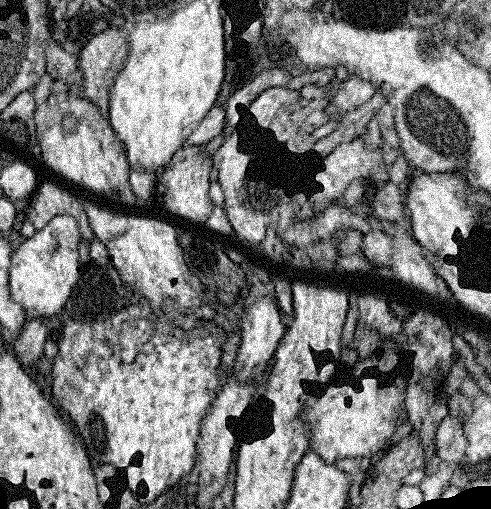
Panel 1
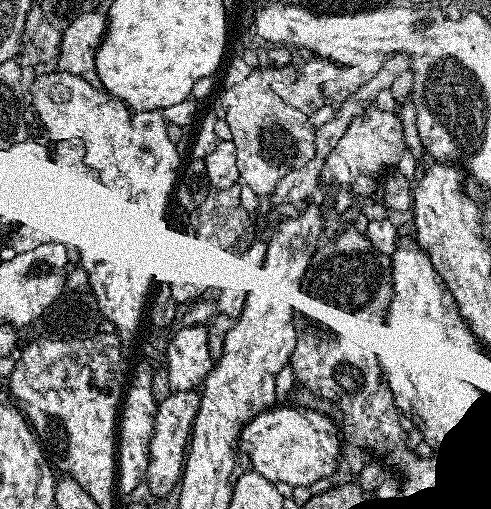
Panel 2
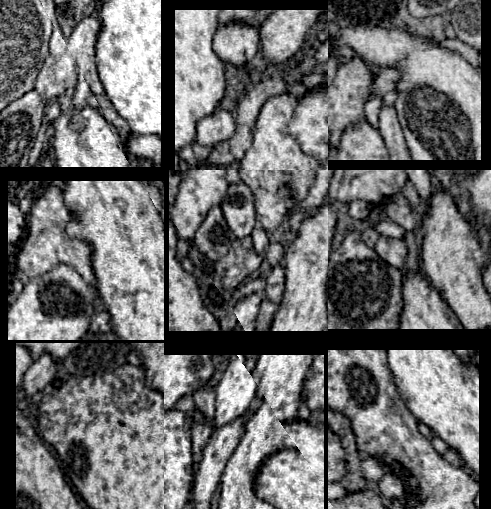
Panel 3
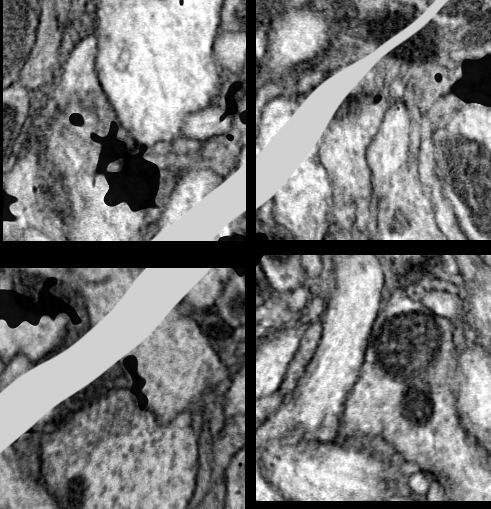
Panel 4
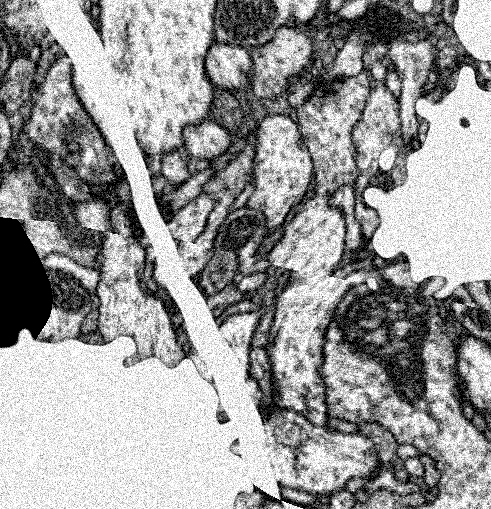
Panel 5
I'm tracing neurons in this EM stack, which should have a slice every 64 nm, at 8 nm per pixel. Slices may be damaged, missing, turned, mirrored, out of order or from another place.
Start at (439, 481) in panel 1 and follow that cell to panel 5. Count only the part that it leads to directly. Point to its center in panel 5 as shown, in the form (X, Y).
(394, 372)

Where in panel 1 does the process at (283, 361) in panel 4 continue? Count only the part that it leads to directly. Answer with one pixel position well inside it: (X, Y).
(263, 329)

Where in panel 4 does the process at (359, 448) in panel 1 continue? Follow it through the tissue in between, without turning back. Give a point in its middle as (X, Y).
(326, 475)

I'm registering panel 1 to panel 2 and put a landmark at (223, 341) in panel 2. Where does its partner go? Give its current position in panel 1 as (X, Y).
(290, 297)

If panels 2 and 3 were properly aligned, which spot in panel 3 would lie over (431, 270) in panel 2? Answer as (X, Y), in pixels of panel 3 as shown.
(430, 285)

